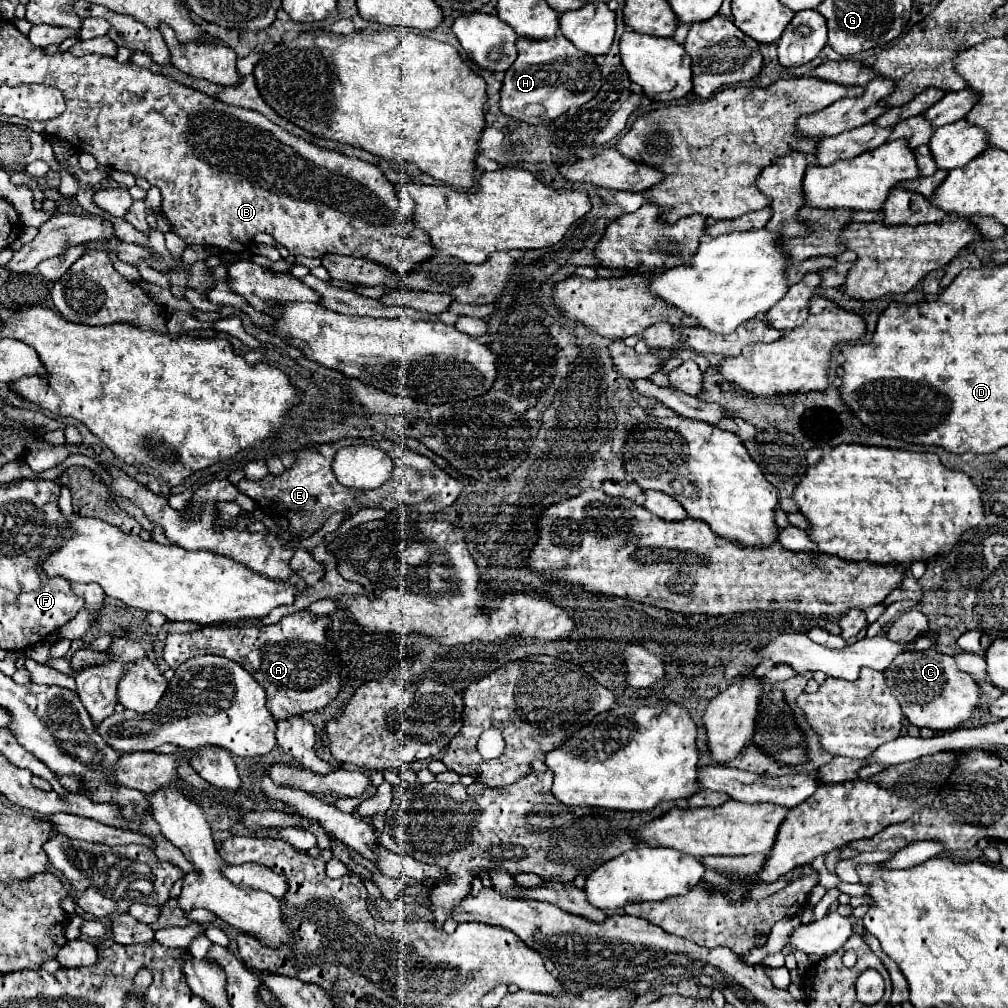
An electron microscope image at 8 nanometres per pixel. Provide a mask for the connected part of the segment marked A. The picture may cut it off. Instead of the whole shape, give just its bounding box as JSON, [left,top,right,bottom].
[163,610,341,720]

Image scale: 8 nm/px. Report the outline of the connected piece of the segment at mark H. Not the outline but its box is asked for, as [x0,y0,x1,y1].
[501,34,601,124]

